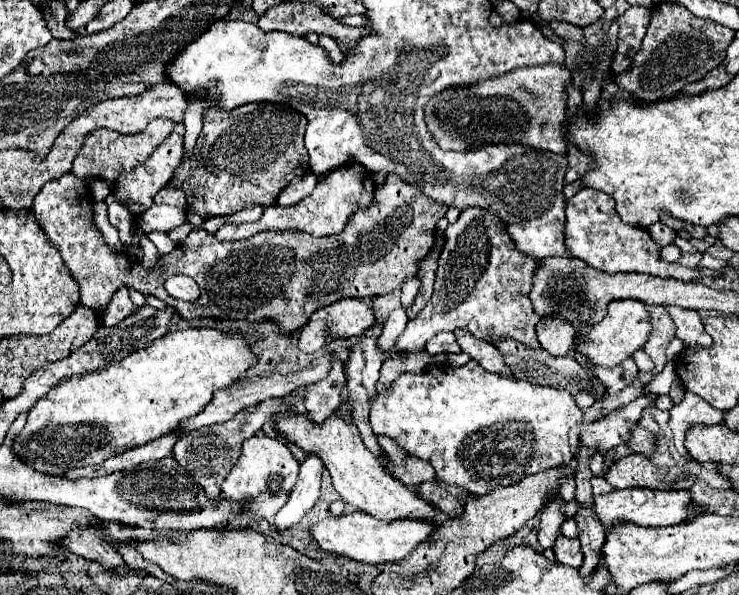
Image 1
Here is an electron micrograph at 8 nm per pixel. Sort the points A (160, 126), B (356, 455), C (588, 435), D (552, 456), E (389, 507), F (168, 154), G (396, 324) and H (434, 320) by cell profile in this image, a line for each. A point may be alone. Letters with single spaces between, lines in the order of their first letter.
A
B E
C
D
F
G
H

